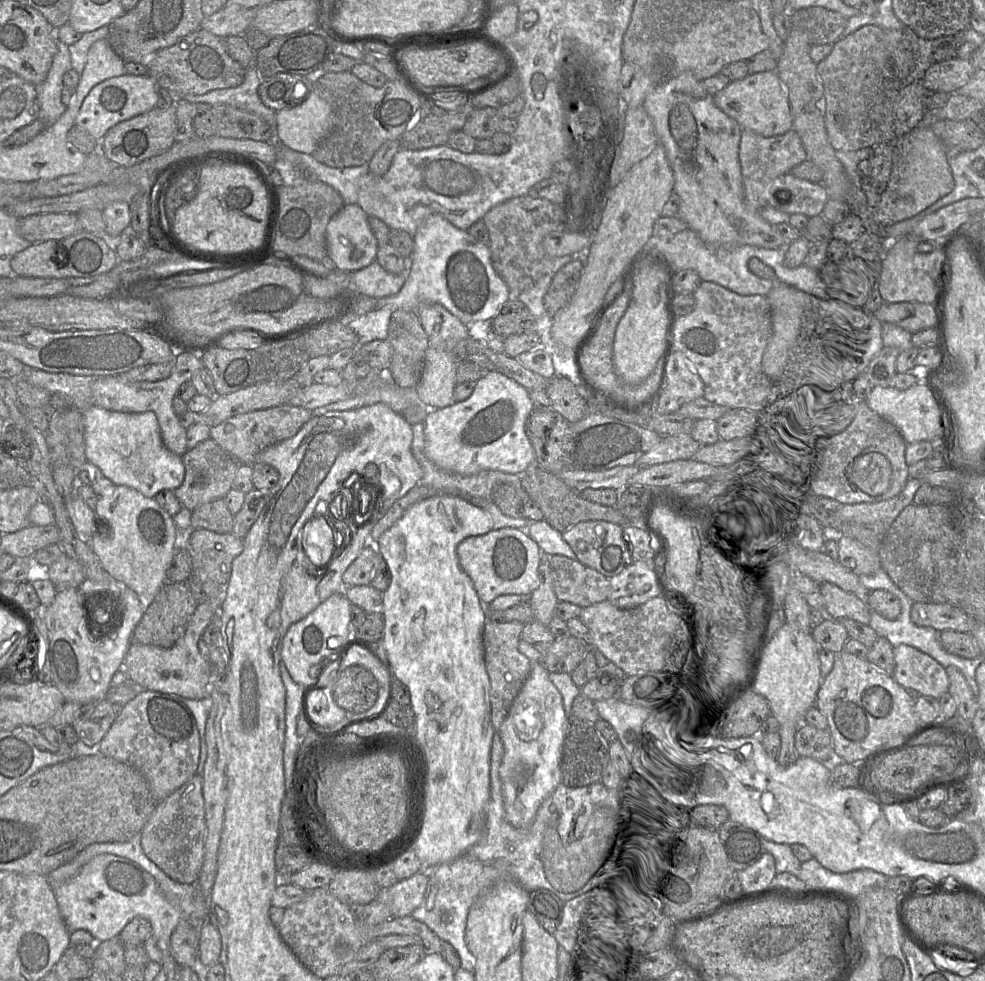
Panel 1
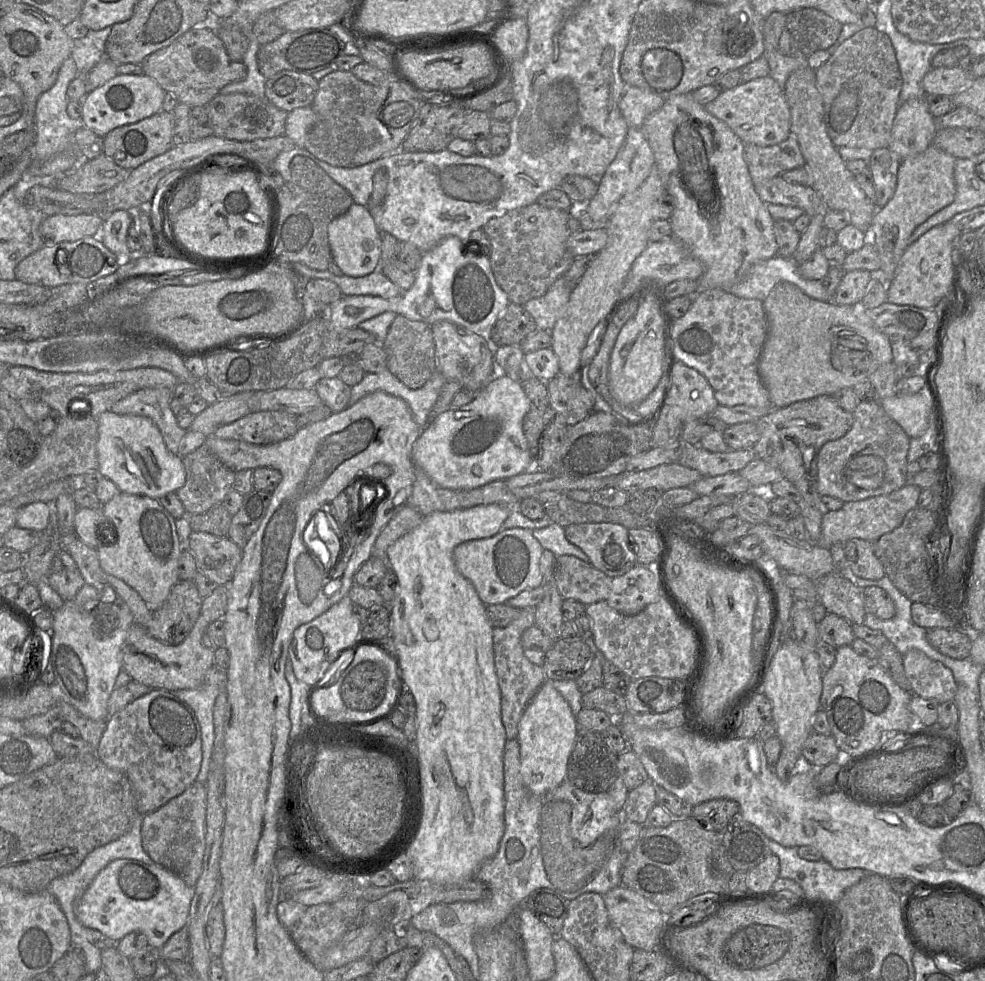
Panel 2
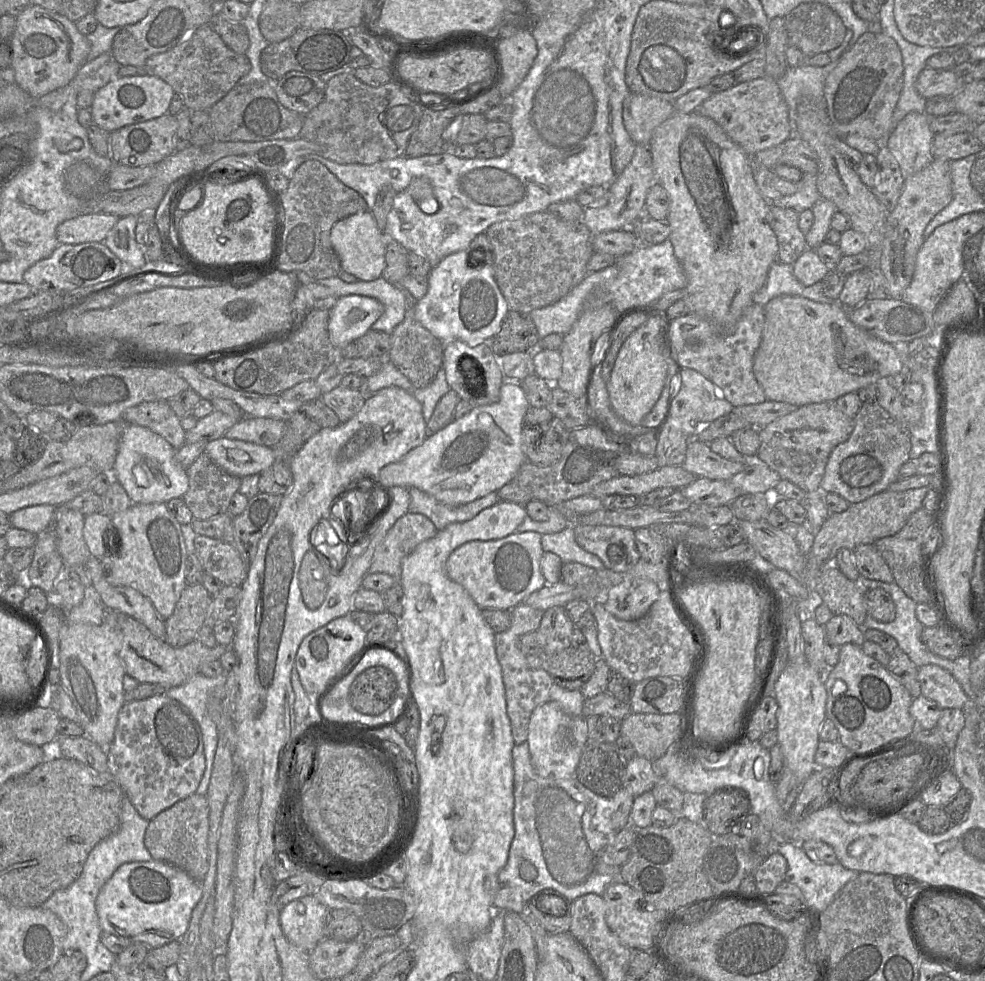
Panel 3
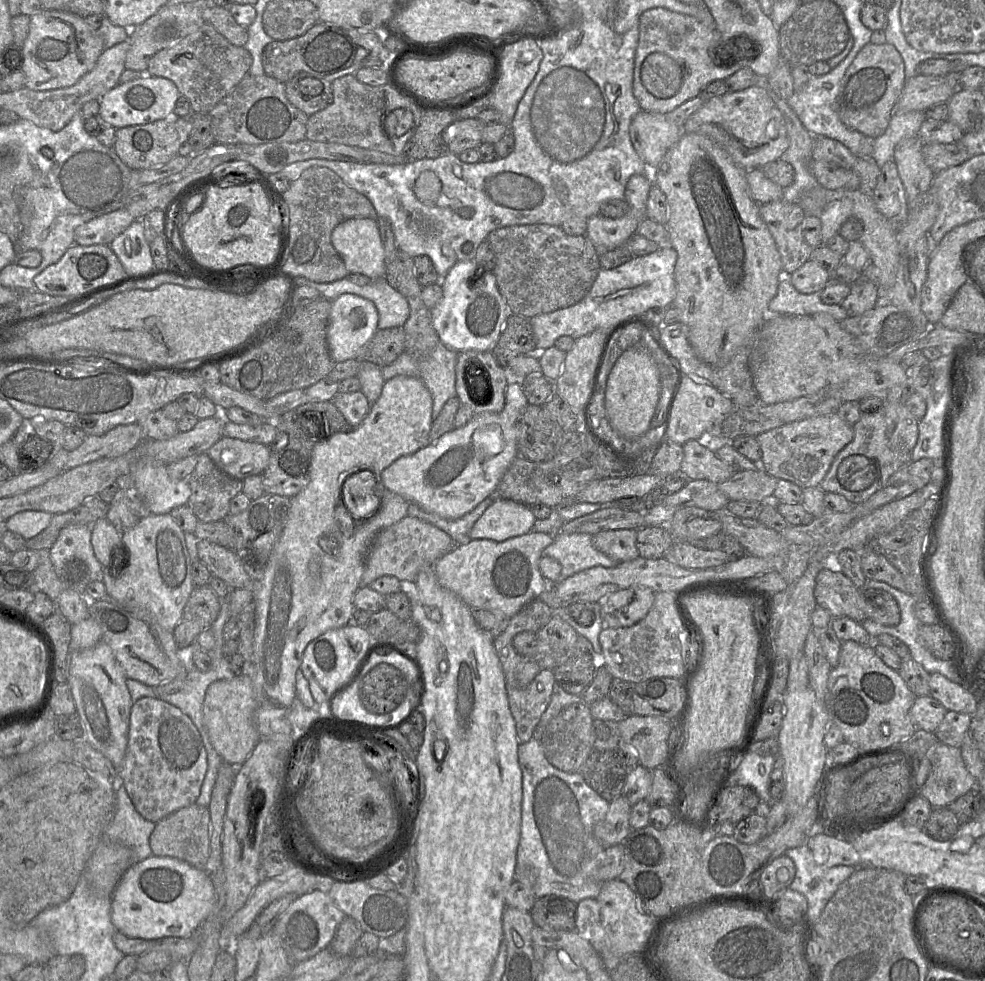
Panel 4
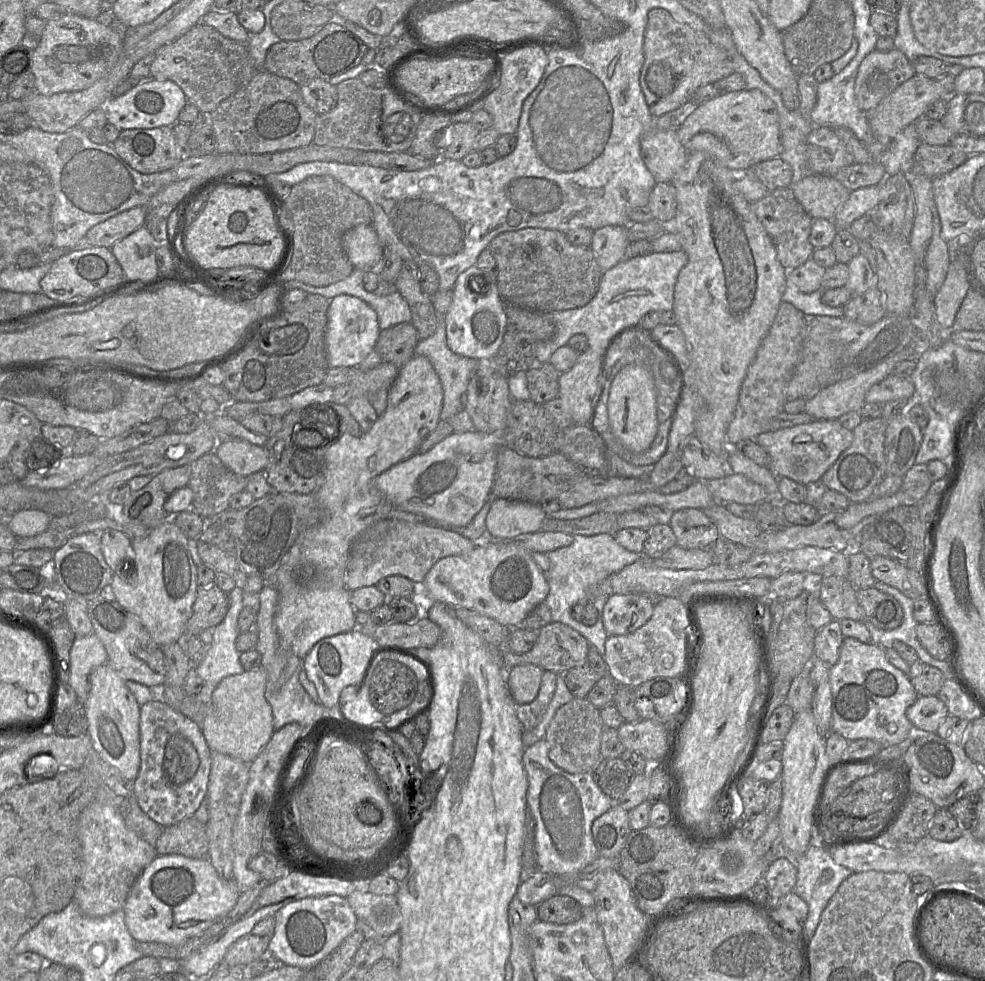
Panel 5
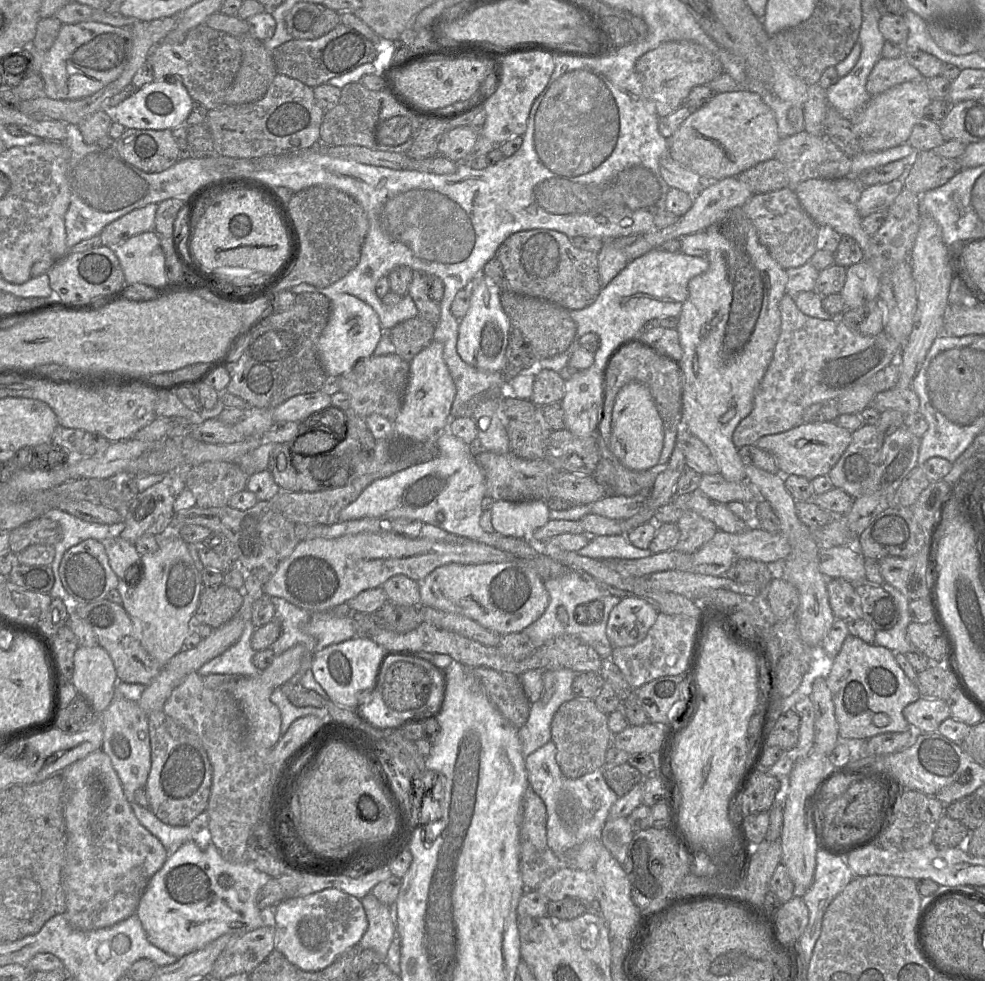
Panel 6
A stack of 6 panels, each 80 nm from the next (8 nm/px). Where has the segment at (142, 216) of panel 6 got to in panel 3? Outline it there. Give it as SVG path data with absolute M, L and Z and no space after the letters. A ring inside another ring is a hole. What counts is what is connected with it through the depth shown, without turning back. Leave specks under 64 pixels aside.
M92 213L66 220L58 225L56 237L60 244L103 242L116 225L118 216Z

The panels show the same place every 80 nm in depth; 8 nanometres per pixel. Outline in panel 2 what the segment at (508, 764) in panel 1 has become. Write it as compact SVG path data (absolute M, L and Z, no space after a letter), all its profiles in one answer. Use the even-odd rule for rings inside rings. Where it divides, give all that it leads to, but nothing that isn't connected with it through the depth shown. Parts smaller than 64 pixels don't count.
M546 681L525 708L516 739L520 747L520 773L532 794L542 795L565 781L576 735L576 717L563 696Z

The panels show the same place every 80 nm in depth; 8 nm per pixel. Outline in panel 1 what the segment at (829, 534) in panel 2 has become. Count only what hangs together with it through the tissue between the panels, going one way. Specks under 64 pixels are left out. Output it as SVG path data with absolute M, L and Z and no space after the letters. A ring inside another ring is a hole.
M909 478L903 490L893 498L858 504L839 503L833 512L842 518L864 524L891 526L901 511L913 503L913 497L921 483L921 480Z

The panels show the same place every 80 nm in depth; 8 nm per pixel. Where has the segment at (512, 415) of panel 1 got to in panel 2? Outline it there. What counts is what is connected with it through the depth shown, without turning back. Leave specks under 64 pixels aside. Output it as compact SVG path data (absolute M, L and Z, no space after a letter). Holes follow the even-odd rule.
M496 375L479 390L474 399L458 409L449 409L437 416L421 433L412 448L412 460L438 486L453 490L473 489L496 480L507 480L533 467L524 434L525 415L532 408L522 383L508 375Z

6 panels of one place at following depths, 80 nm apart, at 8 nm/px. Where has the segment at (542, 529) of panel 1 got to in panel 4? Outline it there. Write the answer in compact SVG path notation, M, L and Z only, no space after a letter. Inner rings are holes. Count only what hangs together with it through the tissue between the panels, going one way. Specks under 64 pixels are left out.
M558 533L553 542L543 550L543 556L557 560L561 573L556 583L583 570L595 567L614 567L617 563L593 545L593 535L588 533Z

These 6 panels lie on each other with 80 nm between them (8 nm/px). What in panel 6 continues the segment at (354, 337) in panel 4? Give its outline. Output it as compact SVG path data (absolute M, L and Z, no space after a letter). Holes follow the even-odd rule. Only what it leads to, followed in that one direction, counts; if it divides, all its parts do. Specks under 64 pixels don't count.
M341 293L331 299L331 315L318 340L318 354L328 376L342 376L360 360L374 355L384 331L374 309L359 298Z

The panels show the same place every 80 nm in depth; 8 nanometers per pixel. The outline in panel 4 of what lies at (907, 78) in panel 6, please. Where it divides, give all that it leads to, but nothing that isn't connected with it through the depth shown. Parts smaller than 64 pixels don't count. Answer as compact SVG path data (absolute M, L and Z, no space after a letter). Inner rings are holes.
M866 44L841 81L836 98L836 112L840 120L847 127L868 137L879 137L885 132L895 113L895 106L905 82L904 61L892 44Z

